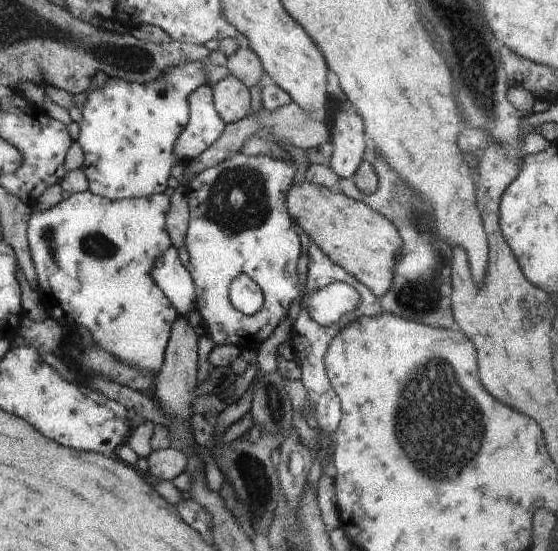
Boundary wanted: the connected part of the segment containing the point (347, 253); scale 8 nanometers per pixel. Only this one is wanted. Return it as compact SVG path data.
M306 179L301 183L292 182L287 190L285 207L310 242L332 262L367 286L378 298L390 290L395 256L403 242L397 228L385 216L342 192L309 183Z

